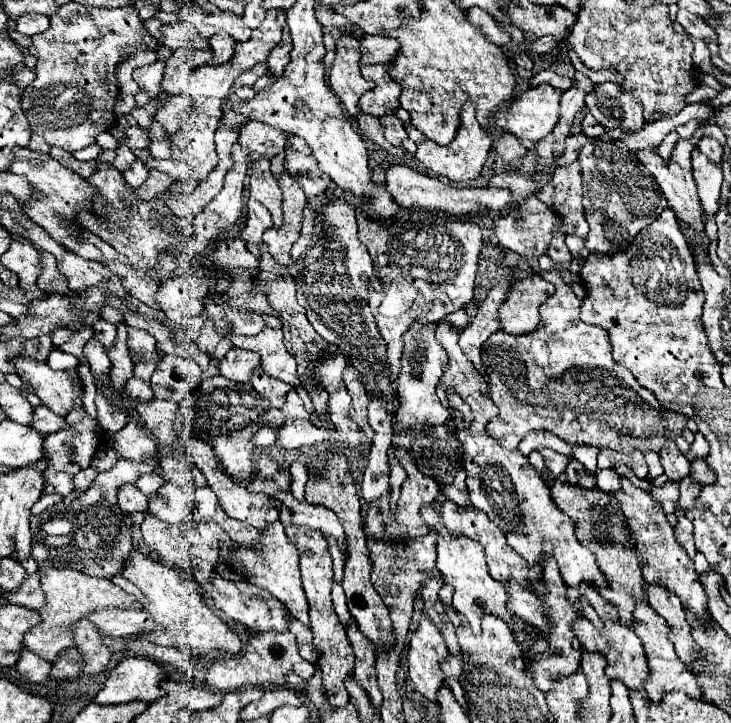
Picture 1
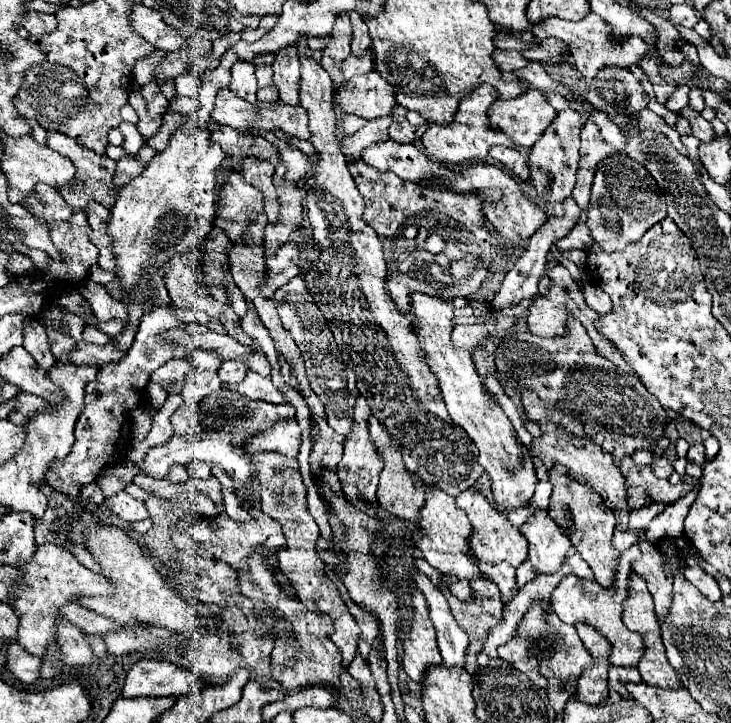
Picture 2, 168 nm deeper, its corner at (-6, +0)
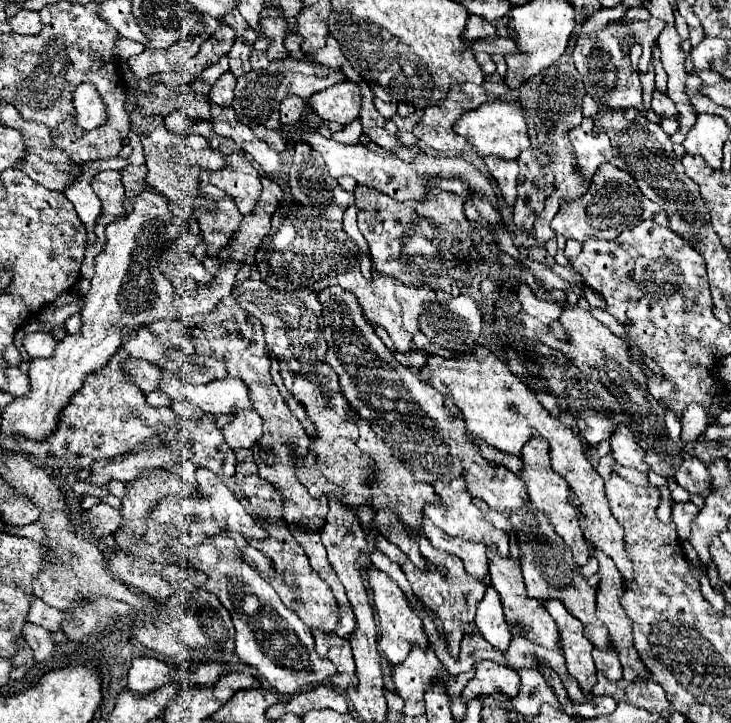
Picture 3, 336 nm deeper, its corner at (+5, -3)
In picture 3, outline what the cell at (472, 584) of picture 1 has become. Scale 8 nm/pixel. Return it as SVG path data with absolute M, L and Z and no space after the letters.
M355 416L355 422L359 426L359 440L357 446L361 450L365 450L365 454L373 454L375 462L377 462L377 478L373 478L373 506L377 510L375 516L375 526L381 530L381 534L393 542L395 546L399 546L407 558L421 570L427 568L427 560L421 558L419 552L419 544L417 538L423 536L423 518L425 518L425 506L441 506L441 500L437 498L433 486L425 484L425 482L415 482L413 476L409 474L409 470L403 466L401 460L397 460L391 450L383 444L381 438L377 438L369 426L369 422L365 422L361 416Z

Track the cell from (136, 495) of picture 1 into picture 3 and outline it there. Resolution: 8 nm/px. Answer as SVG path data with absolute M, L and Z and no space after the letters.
M99 502L91 510L85 512L83 516L83 528L89 530L95 536L109 536L121 528L121 512L105 502Z

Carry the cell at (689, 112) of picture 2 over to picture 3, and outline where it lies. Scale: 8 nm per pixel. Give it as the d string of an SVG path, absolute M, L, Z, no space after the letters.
M657 90L653 92L653 104L651 104L651 108L653 108L653 112L655 112L657 116L661 116L661 118L673 118L673 120L679 118L673 100L671 100L669 96L657 92Z

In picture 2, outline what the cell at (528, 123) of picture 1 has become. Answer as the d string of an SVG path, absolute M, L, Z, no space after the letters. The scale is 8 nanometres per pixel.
M530 89L510 101L496 99L488 109L490 127L504 131L518 147L524 149L530 149L540 139L554 117L554 107L536 89Z

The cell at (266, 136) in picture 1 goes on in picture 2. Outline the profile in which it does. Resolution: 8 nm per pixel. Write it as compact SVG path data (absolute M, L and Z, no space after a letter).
M220 127L210 135L212 143L218 143L228 157L244 159L244 157L258 157L258 159L272 159L278 155L276 147L268 143L264 137L252 137L250 133L242 133L230 127Z

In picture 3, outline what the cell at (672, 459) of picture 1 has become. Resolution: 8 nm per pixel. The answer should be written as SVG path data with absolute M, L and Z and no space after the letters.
M627 426L615 428L611 436L611 450L621 466L629 466L645 474L651 470L651 466L645 462L645 450L637 444L637 438Z

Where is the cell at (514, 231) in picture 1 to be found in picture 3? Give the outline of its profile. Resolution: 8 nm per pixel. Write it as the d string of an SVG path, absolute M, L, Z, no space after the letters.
M297 132L297 136L293 136L293 140L305 140L317 152L321 152L321 156L323 156L323 160L325 160L325 164L329 168L329 174L333 178L353 176L357 180L357 184L381 190L383 194L389 194L395 200L421 200L421 202L425 202L425 200L431 198L431 188L435 186L437 180L459 178L469 186L473 196L489 200L491 206L495 210L499 210L499 198L493 192L493 186L491 186L489 178L483 176L471 162L467 162L463 158L443 158L443 156L439 158L439 156L433 156L433 154L427 154L427 152L417 152L417 156L411 162L405 162L393 152L377 154L377 152L373 152L367 146L361 146L361 144L345 146L345 144L339 144L339 142L331 140L331 138L323 138L317 132L313 132L313 134Z

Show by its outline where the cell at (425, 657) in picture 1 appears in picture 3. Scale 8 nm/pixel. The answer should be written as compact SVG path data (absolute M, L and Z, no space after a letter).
M375 568L369 570L369 586L373 590L373 606L379 616L379 630L381 630L379 648L385 652L389 664L391 666L401 664L413 646L425 650L429 646L429 640L427 640L427 634L423 632L423 622L415 614L415 610L409 608L409 602L407 602L407 596L403 594L403 590L387 574L383 574Z

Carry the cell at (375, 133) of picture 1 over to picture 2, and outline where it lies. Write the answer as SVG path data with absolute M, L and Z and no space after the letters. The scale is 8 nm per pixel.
M346 114L343 118L341 129L344 136L352 136L356 133L362 125L365 125L368 121L355 115Z

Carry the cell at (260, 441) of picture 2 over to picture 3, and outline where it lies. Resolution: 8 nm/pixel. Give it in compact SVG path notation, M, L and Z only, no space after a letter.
M241 410L241 414L235 414L231 426L225 426L221 432L229 448L251 448L263 436L263 418L253 410Z

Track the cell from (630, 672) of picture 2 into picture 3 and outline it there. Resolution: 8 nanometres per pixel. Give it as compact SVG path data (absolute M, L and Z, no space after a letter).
M593 650L593 660L595 660L595 666L601 674L605 674L609 680L621 680L623 678L623 670L621 670L621 662L617 658L615 652L607 650L607 652L601 652L601 650Z

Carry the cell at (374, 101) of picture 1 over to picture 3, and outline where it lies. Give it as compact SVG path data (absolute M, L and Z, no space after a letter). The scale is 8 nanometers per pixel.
M341 82L327 90L321 90L313 94L307 104L313 108L313 112L331 122L339 124L351 124L359 118L361 112L361 88L355 82Z

